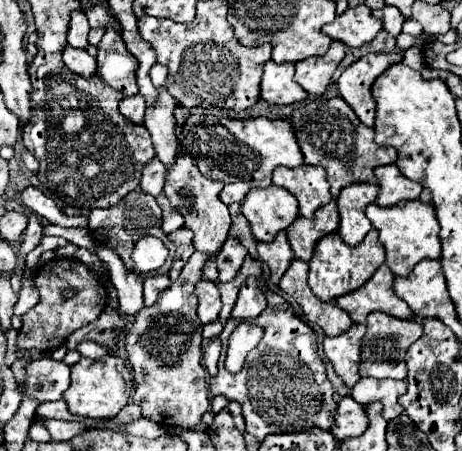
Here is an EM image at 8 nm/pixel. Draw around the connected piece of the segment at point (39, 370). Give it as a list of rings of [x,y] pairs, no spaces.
[[[43,357],[27,363],[25,391],[29,391],[31,397],[35,397],[39,403],[62,399],[63,391],[67,387],[69,387],[69,367],[63,361]]]

